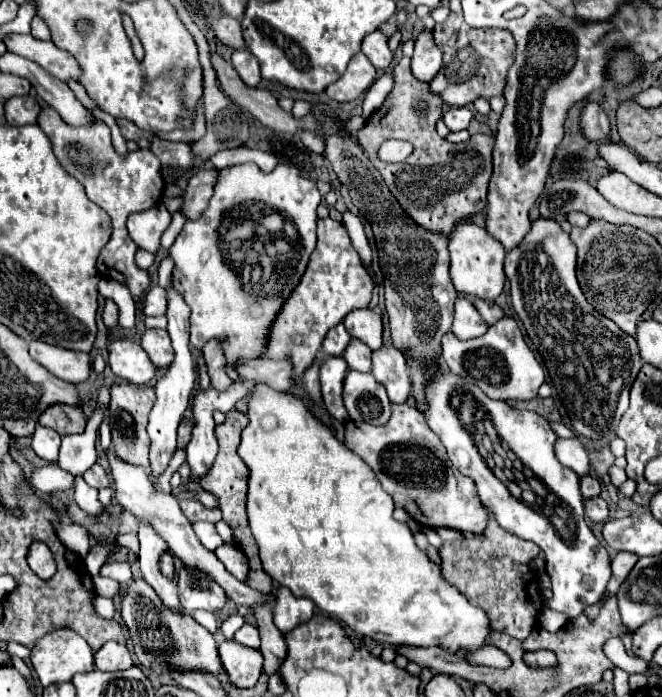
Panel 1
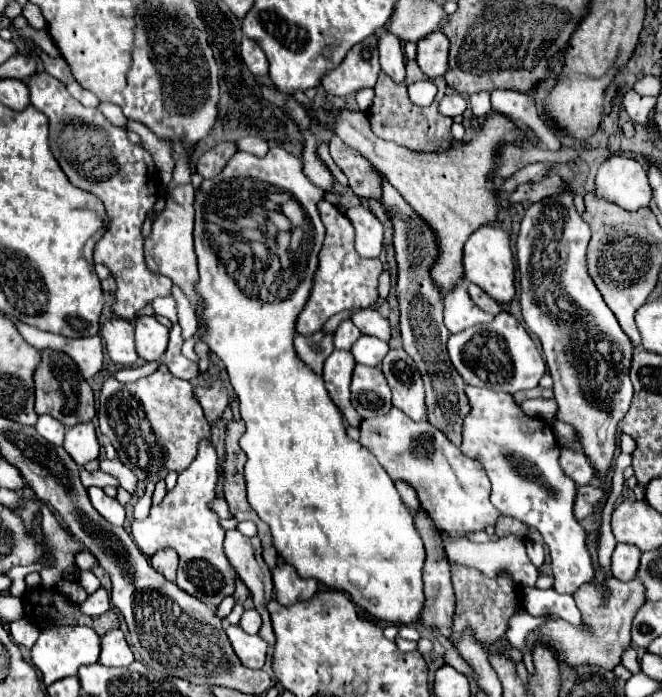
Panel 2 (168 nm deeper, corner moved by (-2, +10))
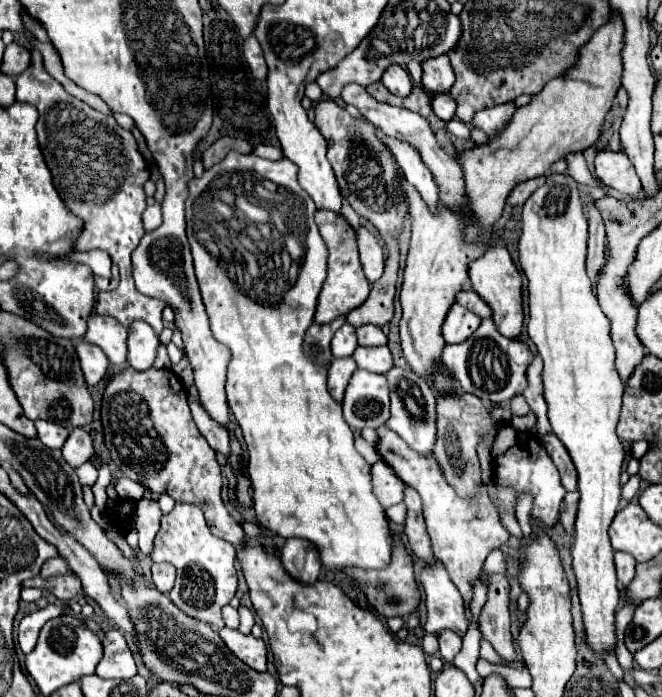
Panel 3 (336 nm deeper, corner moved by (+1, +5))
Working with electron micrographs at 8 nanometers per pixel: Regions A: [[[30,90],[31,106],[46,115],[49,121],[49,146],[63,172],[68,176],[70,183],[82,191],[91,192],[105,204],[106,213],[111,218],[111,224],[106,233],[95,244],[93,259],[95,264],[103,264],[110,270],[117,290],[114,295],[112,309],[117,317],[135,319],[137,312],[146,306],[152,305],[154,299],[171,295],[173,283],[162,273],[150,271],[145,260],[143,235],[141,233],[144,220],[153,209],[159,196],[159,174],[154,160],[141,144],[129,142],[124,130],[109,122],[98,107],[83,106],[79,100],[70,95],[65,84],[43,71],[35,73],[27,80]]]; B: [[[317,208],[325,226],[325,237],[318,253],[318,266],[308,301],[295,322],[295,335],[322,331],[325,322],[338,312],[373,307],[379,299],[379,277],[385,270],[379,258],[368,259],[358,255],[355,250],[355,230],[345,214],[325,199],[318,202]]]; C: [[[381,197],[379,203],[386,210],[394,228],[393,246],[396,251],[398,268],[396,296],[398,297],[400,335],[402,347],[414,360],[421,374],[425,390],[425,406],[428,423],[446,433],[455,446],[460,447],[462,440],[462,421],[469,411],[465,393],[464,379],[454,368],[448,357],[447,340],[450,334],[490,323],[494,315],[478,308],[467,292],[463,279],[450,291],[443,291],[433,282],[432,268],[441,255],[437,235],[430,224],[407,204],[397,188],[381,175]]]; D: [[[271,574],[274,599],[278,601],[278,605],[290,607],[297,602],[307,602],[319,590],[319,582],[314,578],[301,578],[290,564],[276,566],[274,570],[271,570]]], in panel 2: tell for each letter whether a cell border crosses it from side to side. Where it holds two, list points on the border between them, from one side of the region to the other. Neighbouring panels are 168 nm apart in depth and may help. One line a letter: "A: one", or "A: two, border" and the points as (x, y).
A: one
B: one
C: two, border (444, 292), (442, 294), (442, 318), (445, 327), (451, 333)
D: one

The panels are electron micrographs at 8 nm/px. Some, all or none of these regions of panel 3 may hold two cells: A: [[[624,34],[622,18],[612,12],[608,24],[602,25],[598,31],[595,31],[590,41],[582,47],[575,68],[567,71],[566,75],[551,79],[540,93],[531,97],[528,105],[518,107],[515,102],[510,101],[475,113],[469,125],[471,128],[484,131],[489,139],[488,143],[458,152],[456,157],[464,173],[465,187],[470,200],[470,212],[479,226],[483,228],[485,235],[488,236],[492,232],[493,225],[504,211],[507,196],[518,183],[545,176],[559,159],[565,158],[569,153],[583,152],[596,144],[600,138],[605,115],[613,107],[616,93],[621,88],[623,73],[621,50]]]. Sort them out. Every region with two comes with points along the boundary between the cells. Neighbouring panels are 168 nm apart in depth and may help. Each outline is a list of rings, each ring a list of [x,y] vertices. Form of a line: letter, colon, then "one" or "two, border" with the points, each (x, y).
A: two, border (518, 107), (502, 131), (489, 139)

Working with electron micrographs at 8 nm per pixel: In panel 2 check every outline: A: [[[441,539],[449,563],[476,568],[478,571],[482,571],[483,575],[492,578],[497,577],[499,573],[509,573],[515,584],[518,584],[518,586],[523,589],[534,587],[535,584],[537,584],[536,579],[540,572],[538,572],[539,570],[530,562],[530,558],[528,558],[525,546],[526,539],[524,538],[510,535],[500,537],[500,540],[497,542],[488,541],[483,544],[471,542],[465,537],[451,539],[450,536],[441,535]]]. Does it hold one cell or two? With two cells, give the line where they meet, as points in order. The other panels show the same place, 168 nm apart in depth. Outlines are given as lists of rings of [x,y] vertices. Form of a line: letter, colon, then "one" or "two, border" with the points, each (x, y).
A: one

